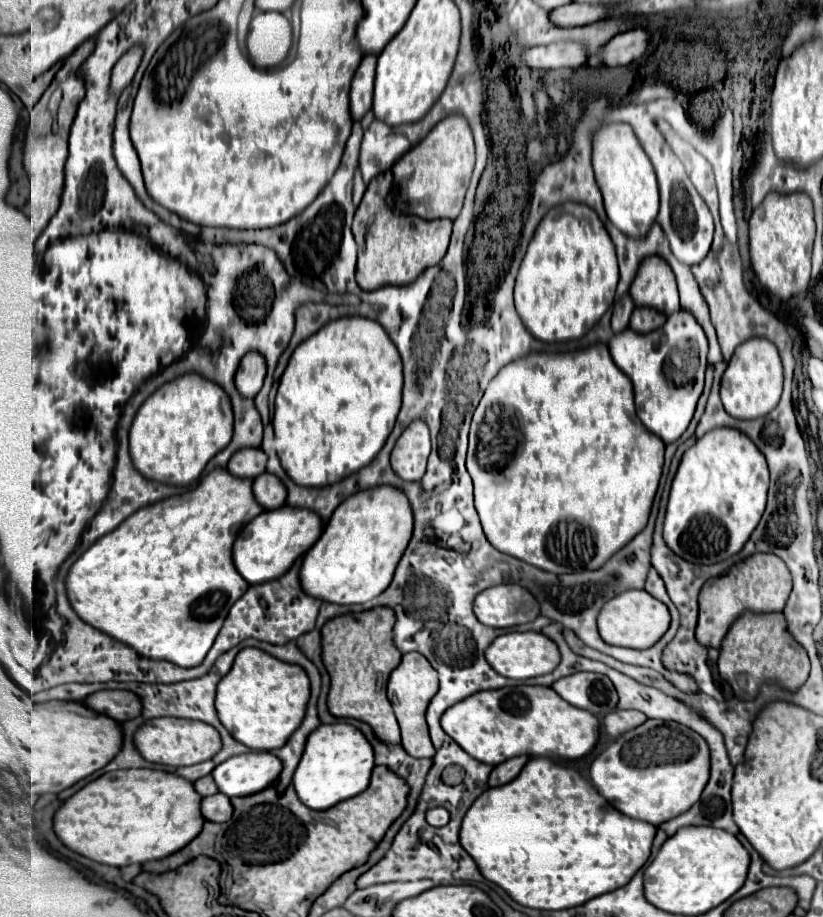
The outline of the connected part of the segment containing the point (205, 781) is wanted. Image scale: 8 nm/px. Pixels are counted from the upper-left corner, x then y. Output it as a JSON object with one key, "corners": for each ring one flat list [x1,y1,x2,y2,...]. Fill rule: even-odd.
{"corners":[[208,774,208,776,204,776,204,778,200,778,200,780,196,780,196,782,194,782,194,786,196,786,196,790,198,790,202,796,210,796,210,794,216,794,216,792,218,792,216,782,212,780,212,776,210,776,210,774]]}

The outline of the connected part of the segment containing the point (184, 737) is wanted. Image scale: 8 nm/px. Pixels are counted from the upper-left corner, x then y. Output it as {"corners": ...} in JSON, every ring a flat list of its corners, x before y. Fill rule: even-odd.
{"corners":[[154,718,142,724,134,736,134,744,138,752,158,764,168,766,190,766,204,760,210,760,214,754,220,752,222,740,214,726,200,722,200,720,184,720,184,718]]}

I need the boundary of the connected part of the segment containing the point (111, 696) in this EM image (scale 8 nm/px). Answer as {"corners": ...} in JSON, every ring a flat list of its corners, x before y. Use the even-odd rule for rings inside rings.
{"corners":[[100,690,88,696,84,702,94,712,108,714,118,722,126,722,140,716,140,696,128,690]]}

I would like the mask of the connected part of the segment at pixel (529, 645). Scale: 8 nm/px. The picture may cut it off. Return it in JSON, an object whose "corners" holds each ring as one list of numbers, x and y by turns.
{"corners":[[508,632,490,644,486,650,486,660,498,674,514,680,526,680,552,672,560,664,560,650,556,642,552,642,542,632]]}

